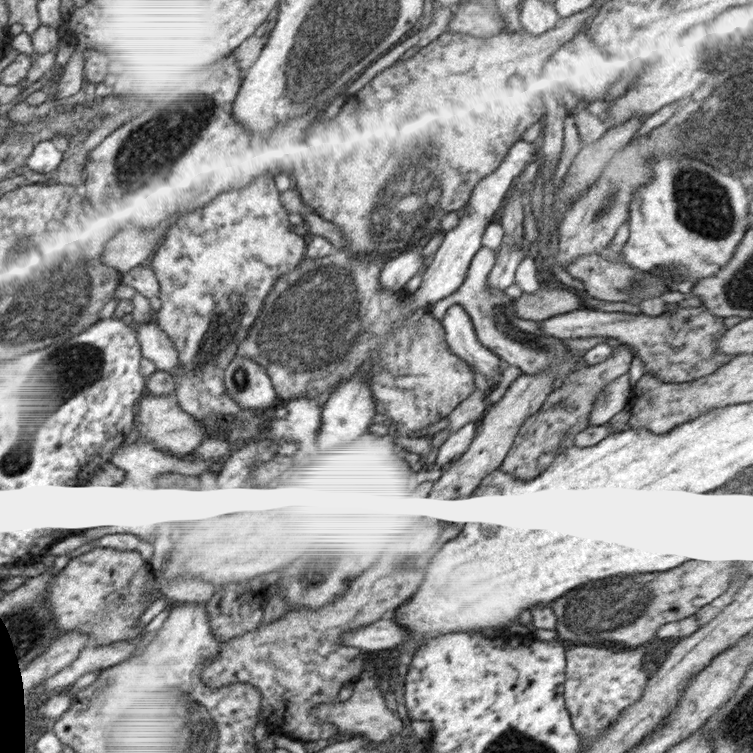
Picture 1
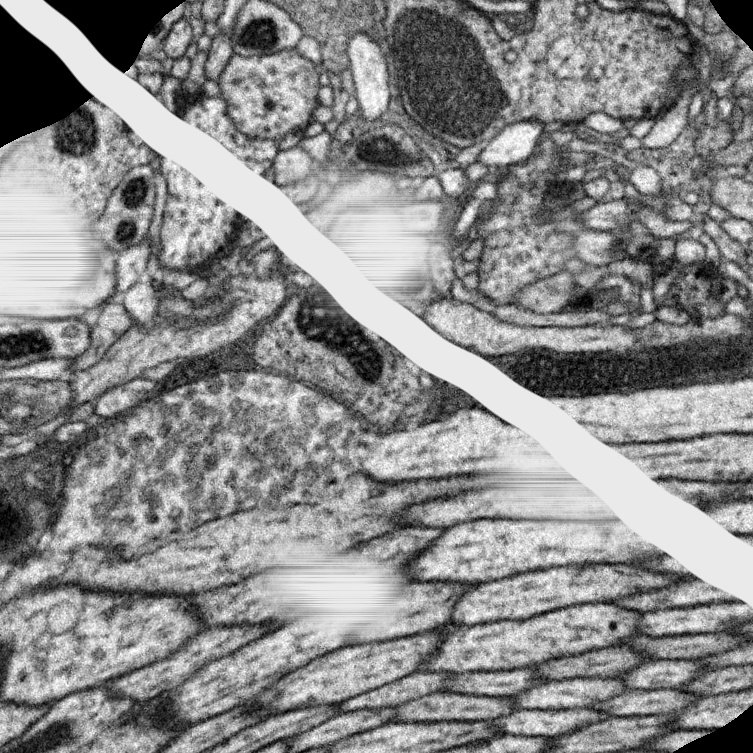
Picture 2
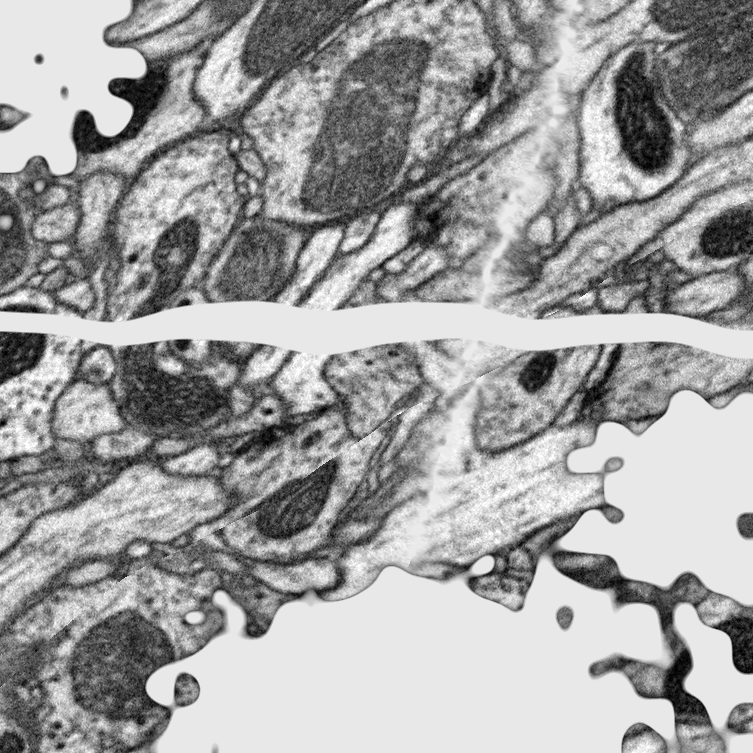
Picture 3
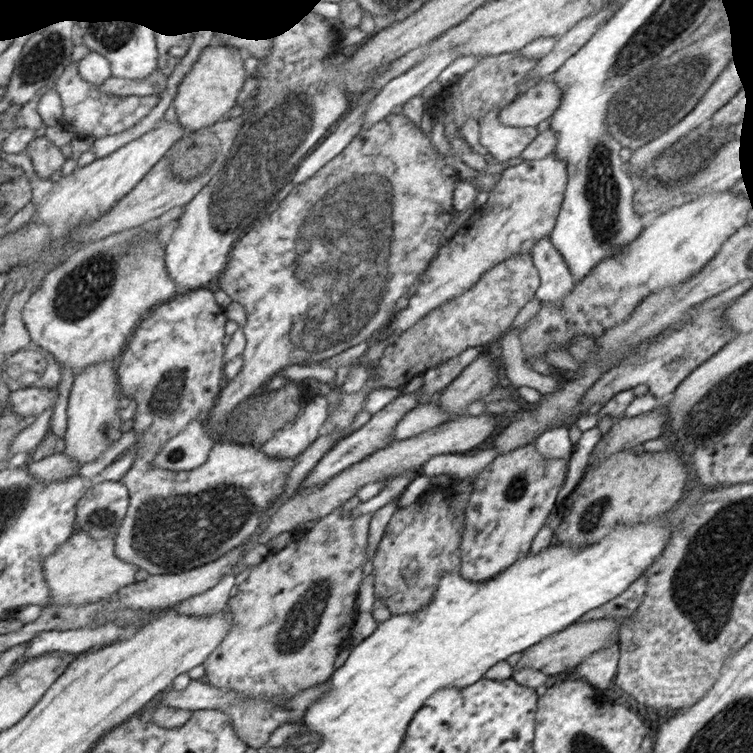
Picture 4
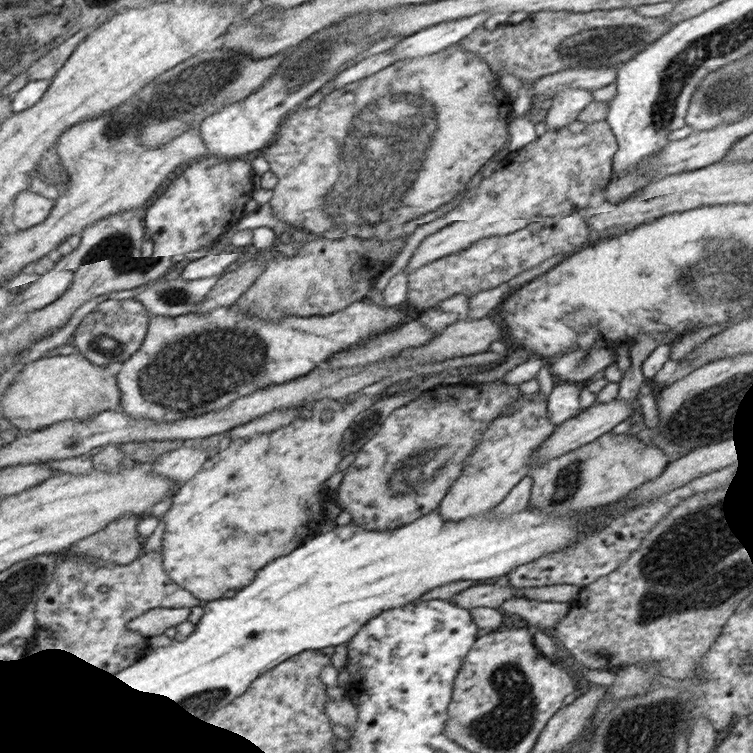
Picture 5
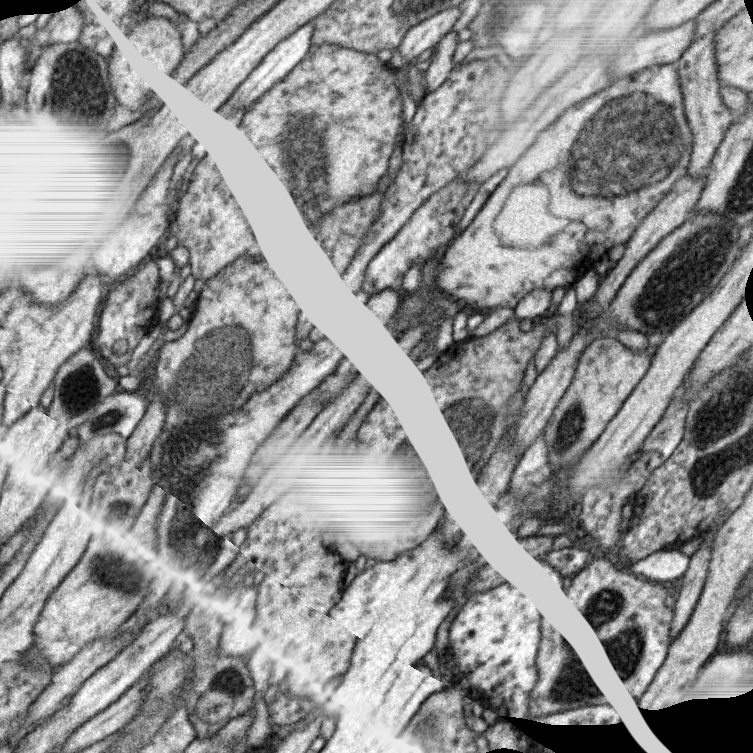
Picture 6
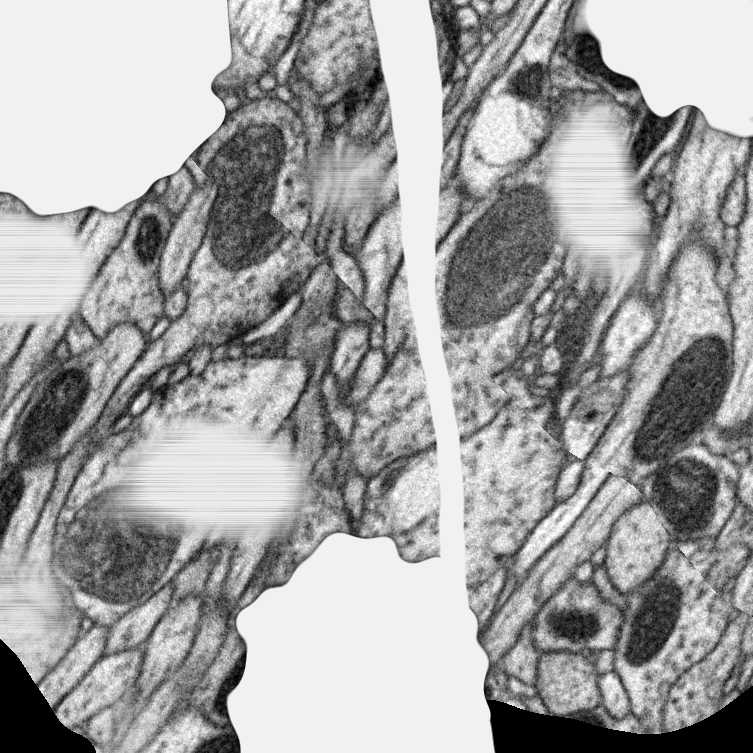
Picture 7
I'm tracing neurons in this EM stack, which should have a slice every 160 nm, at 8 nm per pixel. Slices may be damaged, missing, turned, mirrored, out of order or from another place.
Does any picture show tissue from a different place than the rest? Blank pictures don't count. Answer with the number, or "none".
2

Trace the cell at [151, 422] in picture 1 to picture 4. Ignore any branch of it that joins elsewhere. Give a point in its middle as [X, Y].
[85, 571]

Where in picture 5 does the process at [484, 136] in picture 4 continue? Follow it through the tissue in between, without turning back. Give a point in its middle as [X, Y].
[567, 105]

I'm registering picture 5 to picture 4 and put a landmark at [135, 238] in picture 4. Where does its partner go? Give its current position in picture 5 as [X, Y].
[193, 80]

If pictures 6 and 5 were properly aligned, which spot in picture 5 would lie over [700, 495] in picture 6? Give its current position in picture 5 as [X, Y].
[633, 621]

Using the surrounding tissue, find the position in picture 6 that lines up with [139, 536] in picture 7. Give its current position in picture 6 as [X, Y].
[602, 158]

